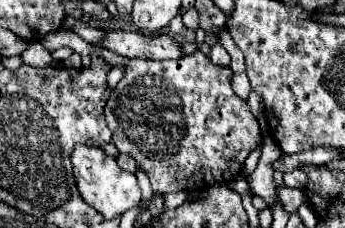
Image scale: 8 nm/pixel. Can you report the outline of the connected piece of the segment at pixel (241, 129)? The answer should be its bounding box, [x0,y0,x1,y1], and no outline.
[41,28,261,194]

